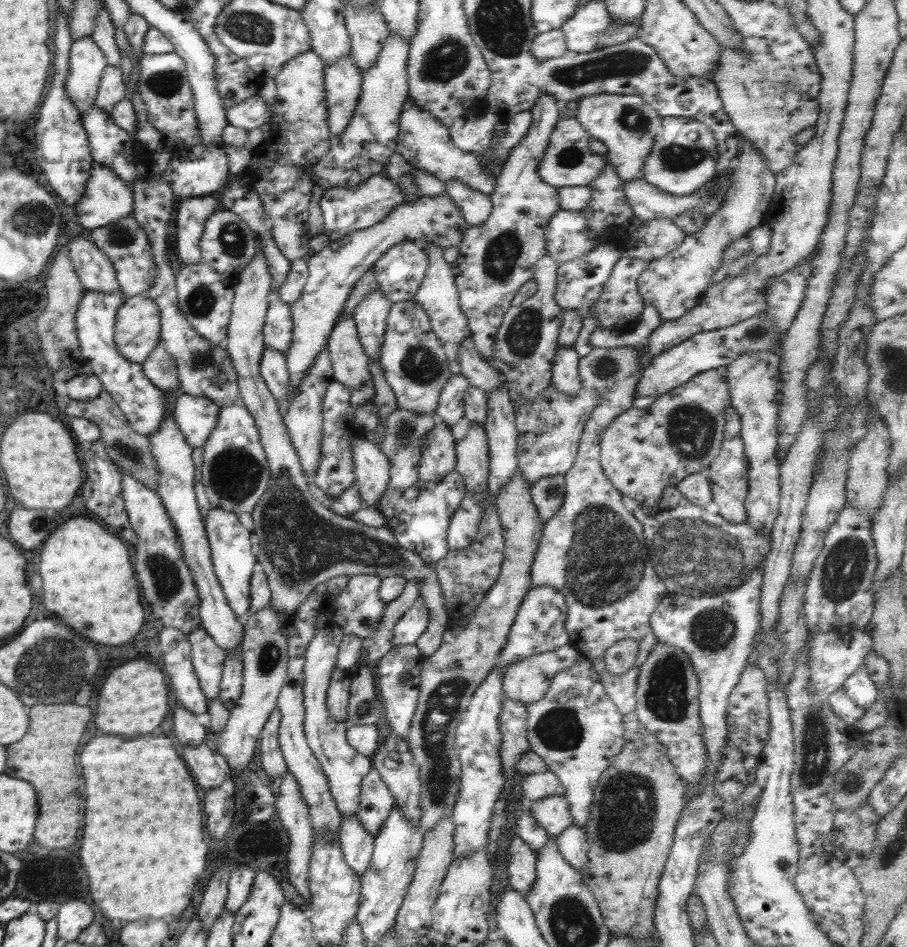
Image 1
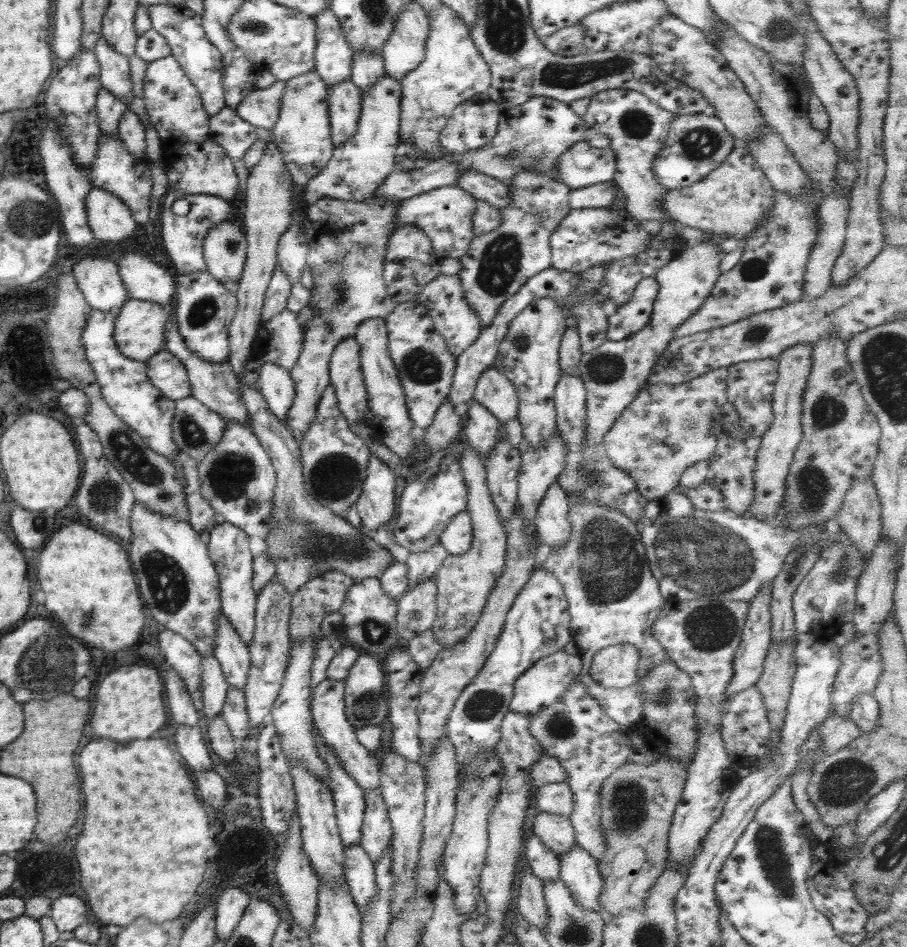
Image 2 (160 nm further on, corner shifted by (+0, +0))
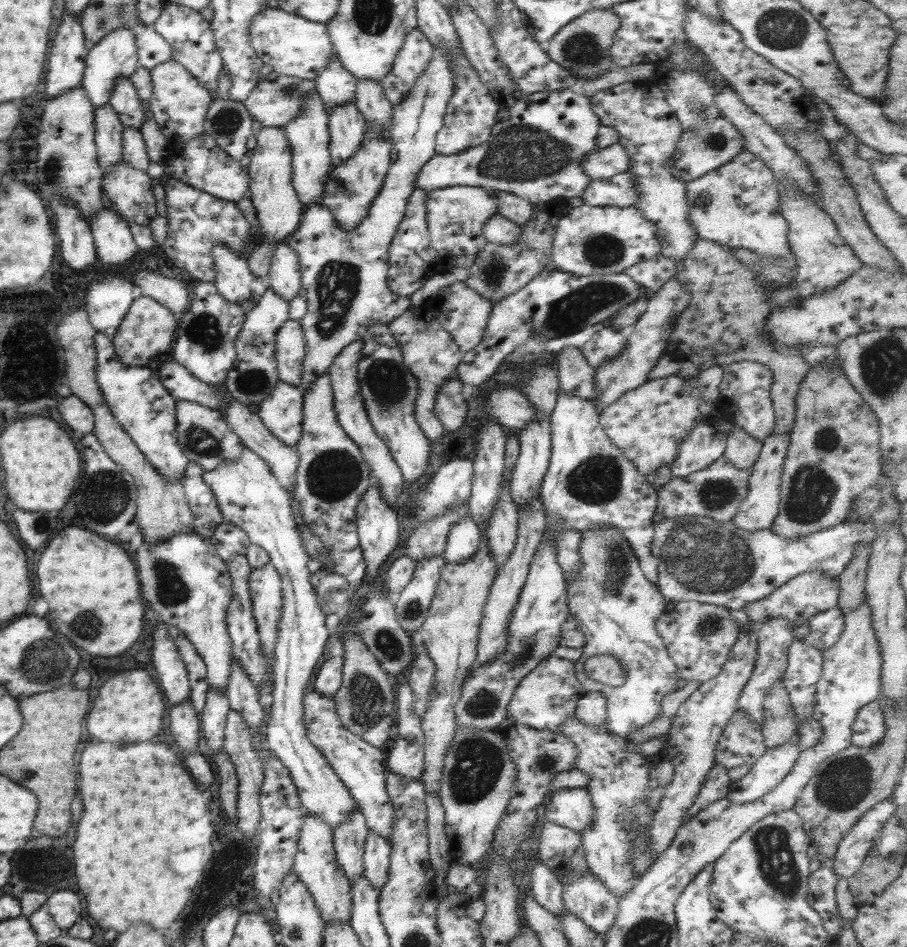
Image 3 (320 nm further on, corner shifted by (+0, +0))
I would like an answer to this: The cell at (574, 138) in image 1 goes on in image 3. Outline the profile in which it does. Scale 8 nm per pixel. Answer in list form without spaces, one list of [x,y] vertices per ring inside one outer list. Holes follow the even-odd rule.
[[[619,142],[604,148],[595,148],[581,162],[581,167],[591,180],[610,178],[626,172],[629,166],[629,156],[624,146]]]

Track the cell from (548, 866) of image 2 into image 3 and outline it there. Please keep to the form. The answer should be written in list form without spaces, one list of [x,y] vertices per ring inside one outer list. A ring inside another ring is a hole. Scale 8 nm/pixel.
[[[535,857],[536,865],[530,876],[530,893],[540,906],[549,910],[557,918],[559,914],[567,912],[563,901],[564,884],[551,873],[542,860]]]

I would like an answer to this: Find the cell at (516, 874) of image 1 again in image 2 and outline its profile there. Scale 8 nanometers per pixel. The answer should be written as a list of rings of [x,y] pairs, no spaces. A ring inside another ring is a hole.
[[[524,862],[519,869],[518,881],[518,912],[541,931],[548,922],[548,909],[545,903],[543,884],[537,876],[533,875],[529,865]]]

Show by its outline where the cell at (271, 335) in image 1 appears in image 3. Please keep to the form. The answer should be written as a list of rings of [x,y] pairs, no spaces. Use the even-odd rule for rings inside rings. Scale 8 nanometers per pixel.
[[[288,319],[276,333],[276,364],[279,380],[292,386],[303,382],[303,360],[306,342],[302,325],[298,320]]]

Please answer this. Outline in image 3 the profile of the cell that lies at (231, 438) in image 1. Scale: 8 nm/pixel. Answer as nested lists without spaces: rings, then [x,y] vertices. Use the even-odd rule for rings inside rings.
[[[243,448],[235,460],[223,460],[218,468],[204,471],[202,478],[214,493],[223,522],[239,526],[251,543],[261,546],[269,554],[269,562],[275,566],[282,580],[281,617],[276,646],[273,646],[274,700],[270,720],[264,727],[266,740],[263,744],[286,765],[301,805],[310,815],[328,823],[334,831],[352,815],[353,810],[357,810],[357,804],[326,758],[307,737],[303,700],[308,692],[308,682],[324,654],[330,630],[324,623],[327,614],[320,610],[316,591],[310,582],[313,567],[292,512],[291,496],[278,483],[266,461],[249,448]]]

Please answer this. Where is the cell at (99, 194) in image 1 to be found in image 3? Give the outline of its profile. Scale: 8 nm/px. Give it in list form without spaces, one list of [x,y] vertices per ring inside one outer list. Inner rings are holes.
[[[102,208],[89,223],[96,254],[102,265],[122,266],[134,258],[138,248],[130,233],[128,222],[116,213]]]

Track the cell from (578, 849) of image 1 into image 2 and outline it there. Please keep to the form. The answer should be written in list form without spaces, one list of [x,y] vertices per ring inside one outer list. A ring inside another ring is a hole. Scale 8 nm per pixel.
[[[579,844],[563,851],[559,858],[559,879],[570,889],[577,904],[604,914],[599,903],[603,878],[597,860]]]

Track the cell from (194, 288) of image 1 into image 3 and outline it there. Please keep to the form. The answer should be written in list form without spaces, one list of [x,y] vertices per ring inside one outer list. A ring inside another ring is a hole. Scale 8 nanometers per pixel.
[[[189,281],[188,282],[191,301],[189,308],[179,320],[177,328],[178,338],[174,340],[174,359],[178,364],[187,368],[192,376],[206,384],[223,384],[227,377],[228,371],[234,364],[237,352],[235,350],[235,341],[237,340],[240,329],[243,327],[246,312],[235,302],[228,302],[220,296],[215,282]]]

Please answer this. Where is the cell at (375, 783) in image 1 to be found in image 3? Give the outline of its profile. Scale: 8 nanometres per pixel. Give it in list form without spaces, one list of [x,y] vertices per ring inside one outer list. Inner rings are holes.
[[[369,831],[363,852],[363,875],[378,890],[381,890],[386,884],[390,855],[390,840],[386,840],[383,836]]]

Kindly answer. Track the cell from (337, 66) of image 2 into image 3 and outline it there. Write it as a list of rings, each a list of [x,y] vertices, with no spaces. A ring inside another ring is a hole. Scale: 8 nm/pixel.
[[[337,54],[329,58],[328,64],[319,72],[315,81],[315,90],[318,91],[326,111],[349,100],[355,100],[358,80],[343,67]]]

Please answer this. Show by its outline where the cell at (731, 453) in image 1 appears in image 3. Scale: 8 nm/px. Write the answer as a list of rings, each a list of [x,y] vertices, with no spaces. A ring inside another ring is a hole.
[[[734,423],[734,428],[726,436],[726,448],[723,455],[737,468],[750,468],[761,453],[763,441],[746,436]]]

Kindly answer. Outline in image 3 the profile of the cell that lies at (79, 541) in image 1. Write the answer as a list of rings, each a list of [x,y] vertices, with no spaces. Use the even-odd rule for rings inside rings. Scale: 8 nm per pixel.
[[[70,526],[48,542],[44,554],[38,560],[36,576],[38,576],[40,596],[44,600],[48,600],[50,616],[52,616],[56,630],[60,634],[64,634],[74,646],[86,650],[88,654],[110,658],[110,656],[116,656],[116,654],[128,650],[138,640],[138,636],[142,632],[142,622],[144,622],[144,606],[140,600],[140,582],[136,578],[134,564],[130,562],[128,554],[120,546],[116,546],[108,540],[102,540],[98,534],[94,534],[90,530]]]

